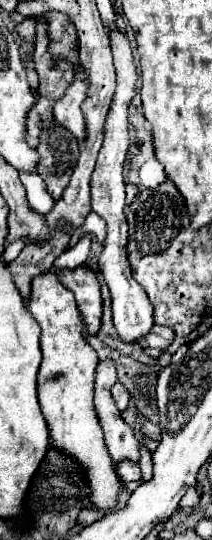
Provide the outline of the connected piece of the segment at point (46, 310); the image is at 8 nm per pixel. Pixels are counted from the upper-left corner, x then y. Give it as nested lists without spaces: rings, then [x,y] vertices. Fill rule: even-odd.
[[[44,272],[32,278],[28,312],[34,316],[42,330],[38,398],[50,428],[52,444],[72,456],[82,466],[82,470],[86,472],[90,500],[94,502],[94,508],[108,514],[118,504],[120,480],[112,468],[112,460],[104,446],[102,426],[98,414],[94,412],[94,374],[98,366],[98,356],[82,336],[82,318],[76,308],[74,294],[60,284],[54,272]]]

